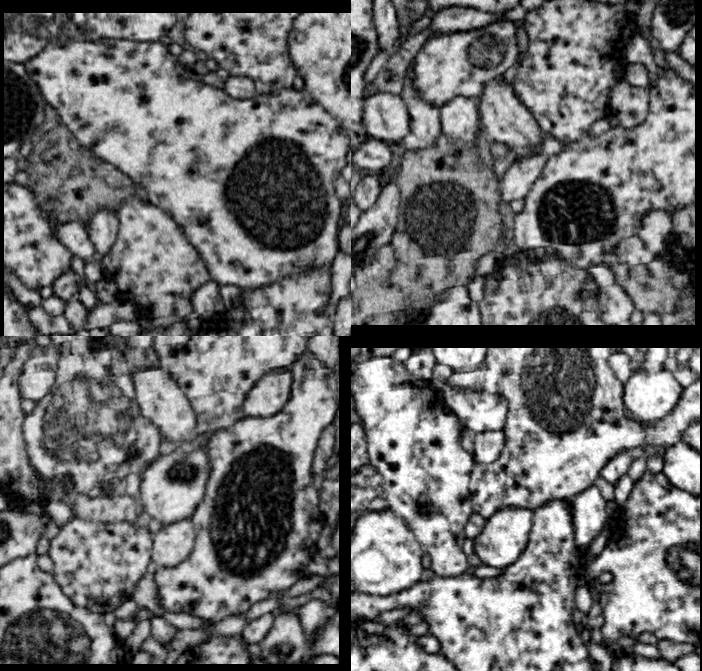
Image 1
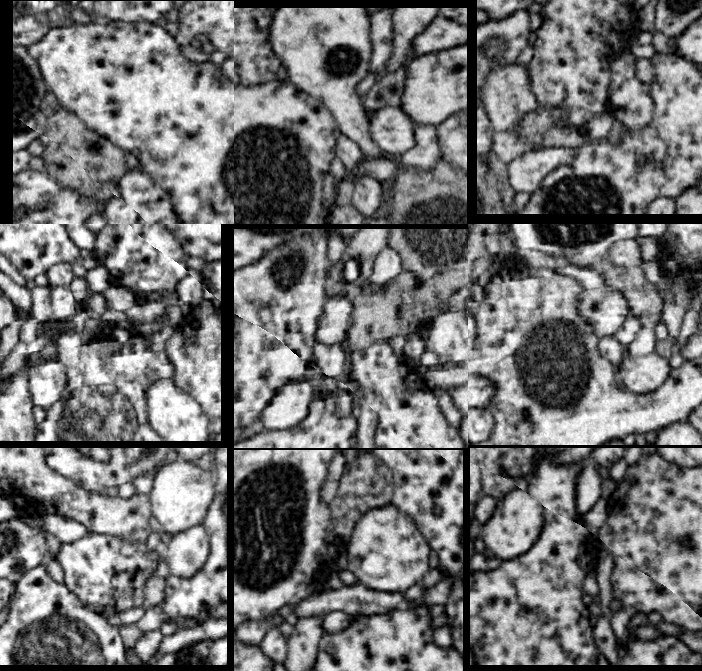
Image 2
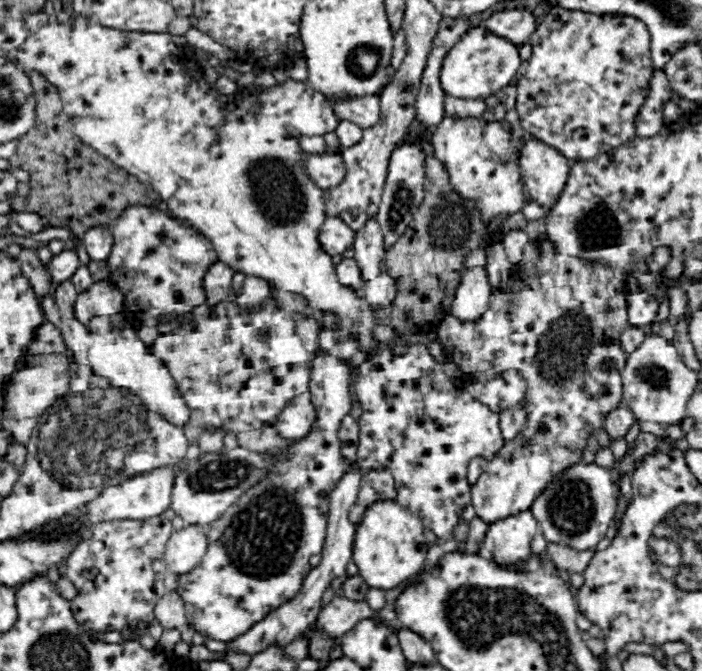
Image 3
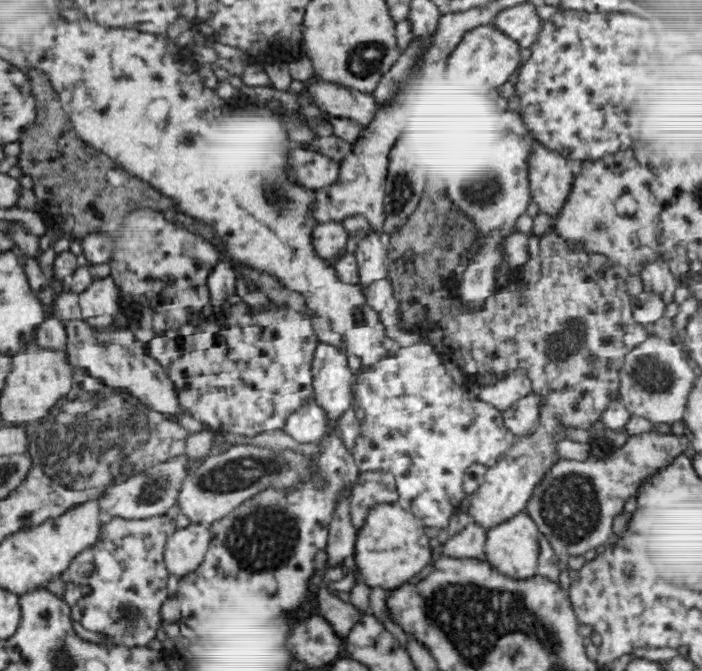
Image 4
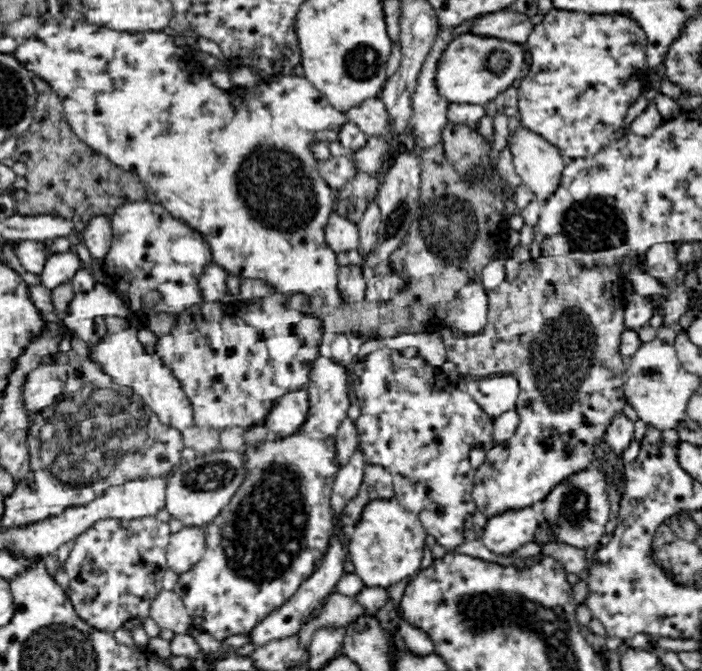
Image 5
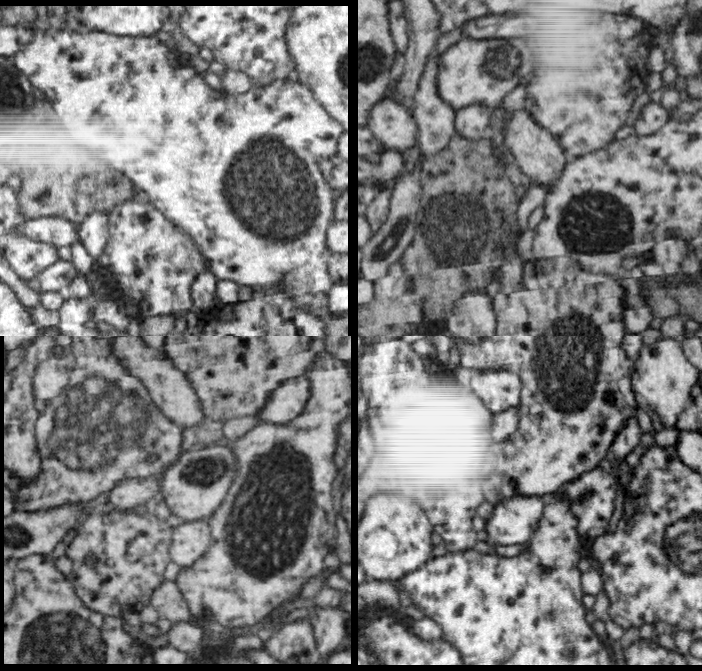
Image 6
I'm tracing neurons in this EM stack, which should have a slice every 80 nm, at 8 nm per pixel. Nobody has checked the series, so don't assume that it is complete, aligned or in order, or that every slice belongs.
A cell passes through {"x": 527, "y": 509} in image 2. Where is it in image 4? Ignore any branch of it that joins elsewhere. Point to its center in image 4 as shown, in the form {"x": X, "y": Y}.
{"x": 511, "y": 547}

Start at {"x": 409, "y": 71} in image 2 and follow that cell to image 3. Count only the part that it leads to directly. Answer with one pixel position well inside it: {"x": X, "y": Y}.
{"x": 482, "y": 64}

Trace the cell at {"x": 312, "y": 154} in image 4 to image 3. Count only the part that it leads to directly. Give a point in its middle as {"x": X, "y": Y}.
{"x": 328, "y": 171}

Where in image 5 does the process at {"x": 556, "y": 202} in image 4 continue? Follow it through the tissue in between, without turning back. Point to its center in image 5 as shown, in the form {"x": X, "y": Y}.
{"x": 540, "y": 165}

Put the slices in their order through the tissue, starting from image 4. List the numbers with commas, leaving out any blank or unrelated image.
4, 3, 5, 6, 1, 2

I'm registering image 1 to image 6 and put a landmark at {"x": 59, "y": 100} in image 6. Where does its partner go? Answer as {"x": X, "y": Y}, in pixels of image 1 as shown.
{"x": 67, "y": 107}

